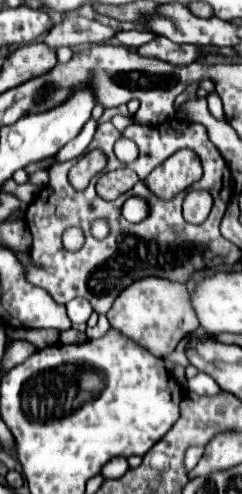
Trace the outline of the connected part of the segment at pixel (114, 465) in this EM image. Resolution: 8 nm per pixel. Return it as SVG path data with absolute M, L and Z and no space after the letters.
M112 458L104 468L102 468L102 476L104 478L118 478L118 476L124 476L128 470L128 462L126 458Z

